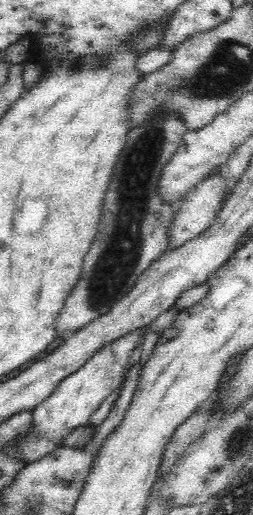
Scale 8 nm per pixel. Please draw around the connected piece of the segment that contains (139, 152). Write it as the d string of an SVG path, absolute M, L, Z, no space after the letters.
M157 113L126 134L125 146L115 163L111 182L107 188L105 200L103 200L99 230L97 230L95 240L83 259L82 274L79 275L79 280L73 286L71 294L65 298L60 314L55 318L56 335L73 334L86 324L109 312L121 298L125 298L131 292L131 288L142 272L147 270L147 267L151 266L152 262L161 257L168 249L168 231L174 207L167 206L167 203L163 201L163 196L159 195L159 182L161 182L163 170L166 169L168 162L178 149L183 135L187 132L183 124L184 122L179 121L179 117L173 113Z

